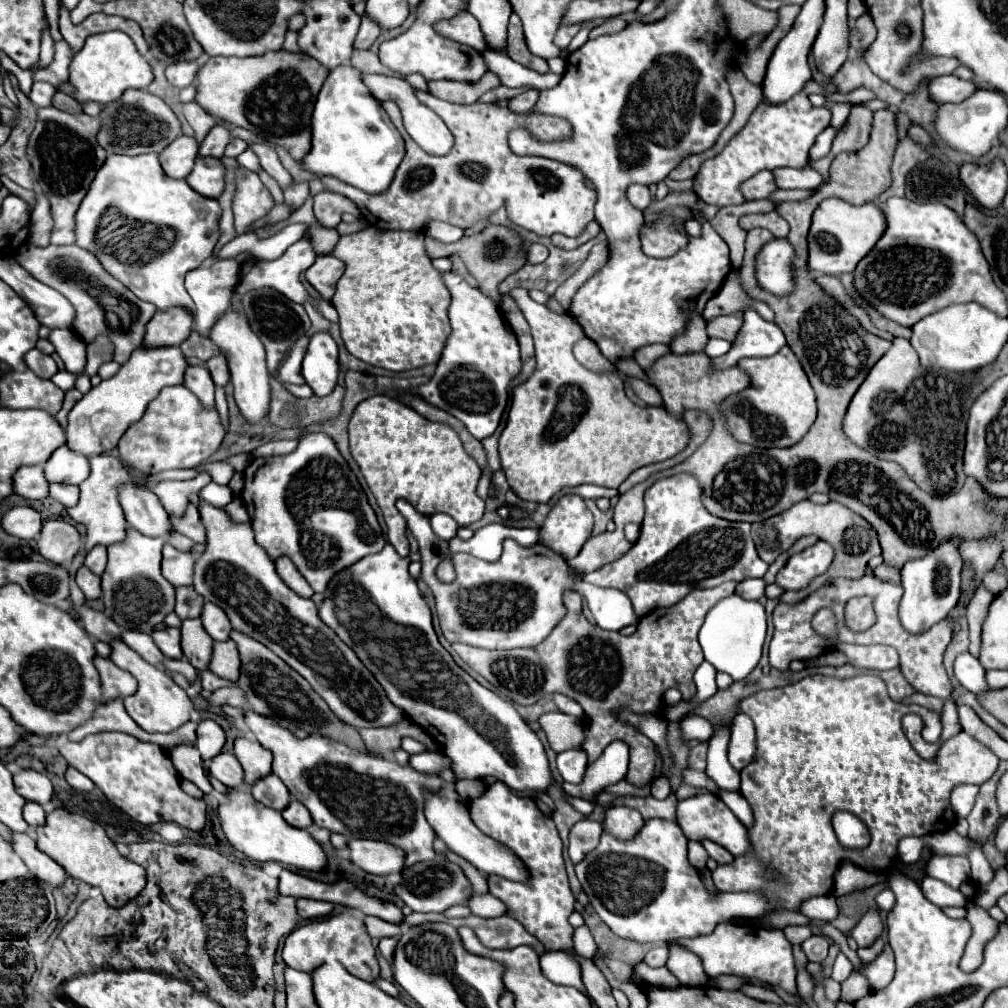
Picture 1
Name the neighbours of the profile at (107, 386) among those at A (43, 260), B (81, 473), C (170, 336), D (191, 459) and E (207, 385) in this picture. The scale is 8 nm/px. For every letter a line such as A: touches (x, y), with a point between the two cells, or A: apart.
A: touches (132, 352)
B: touches (75, 451)
C: touches (161, 344)
D: touches (146, 410)
E: touches (184, 374)

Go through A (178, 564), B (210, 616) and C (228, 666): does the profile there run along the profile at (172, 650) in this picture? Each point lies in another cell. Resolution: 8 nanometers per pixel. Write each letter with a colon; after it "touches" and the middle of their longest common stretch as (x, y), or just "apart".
A: apart
B: apart
C: apart

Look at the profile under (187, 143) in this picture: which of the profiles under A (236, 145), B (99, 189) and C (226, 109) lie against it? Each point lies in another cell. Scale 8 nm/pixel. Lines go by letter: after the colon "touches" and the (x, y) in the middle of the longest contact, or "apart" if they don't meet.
A: apart
B: touches (167, 172)
C: apart

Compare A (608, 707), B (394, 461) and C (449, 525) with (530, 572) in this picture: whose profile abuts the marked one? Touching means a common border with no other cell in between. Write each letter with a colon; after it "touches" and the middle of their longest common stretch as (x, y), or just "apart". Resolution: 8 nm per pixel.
A: touches (513, 647)
B: touches (411, 504)
C: touches (436, 533)

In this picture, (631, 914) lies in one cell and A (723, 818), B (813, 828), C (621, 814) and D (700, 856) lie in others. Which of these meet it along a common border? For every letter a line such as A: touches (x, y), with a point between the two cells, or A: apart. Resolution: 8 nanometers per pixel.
A: touches (682, 830)
B: touches (751, 892)
C: touches (626, 838)
D: touches (688, 859)

